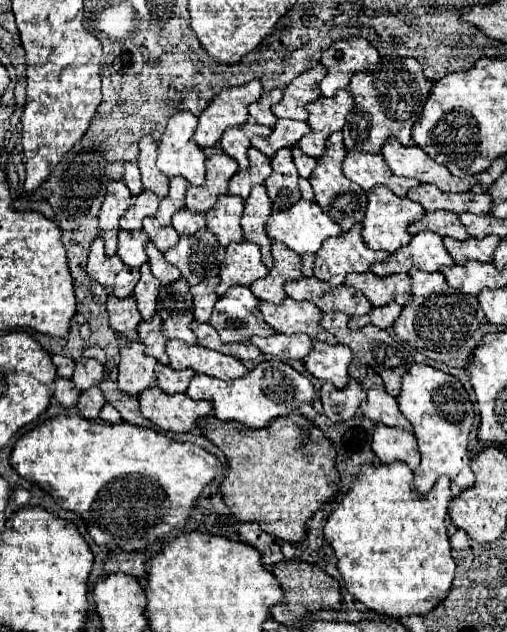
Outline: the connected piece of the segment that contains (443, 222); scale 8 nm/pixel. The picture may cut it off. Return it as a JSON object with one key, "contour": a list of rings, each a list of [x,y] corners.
{"contour":[[[427,212],[427,218],[421,218],[421,222],[413,222],[413,226],[409,226],[409,234],[415,236],[423,230],[431,230],[439,236],[451,236],[457,240],[467,240],[467,228],[461,224],[459,216],[455,212]]]}

